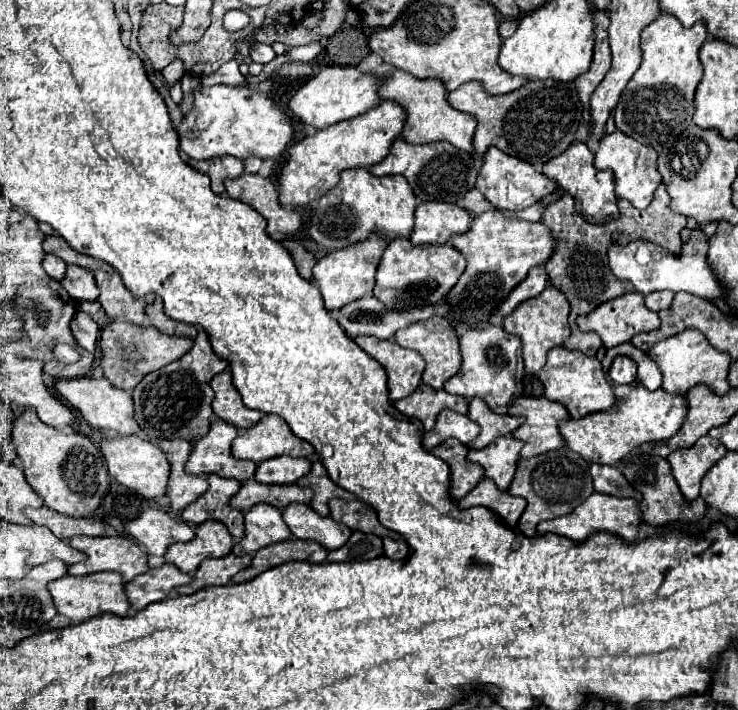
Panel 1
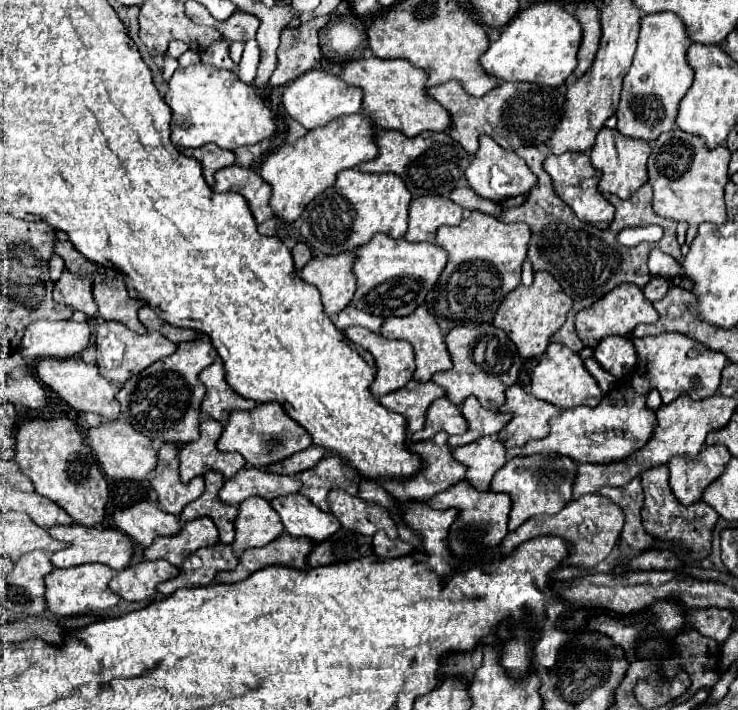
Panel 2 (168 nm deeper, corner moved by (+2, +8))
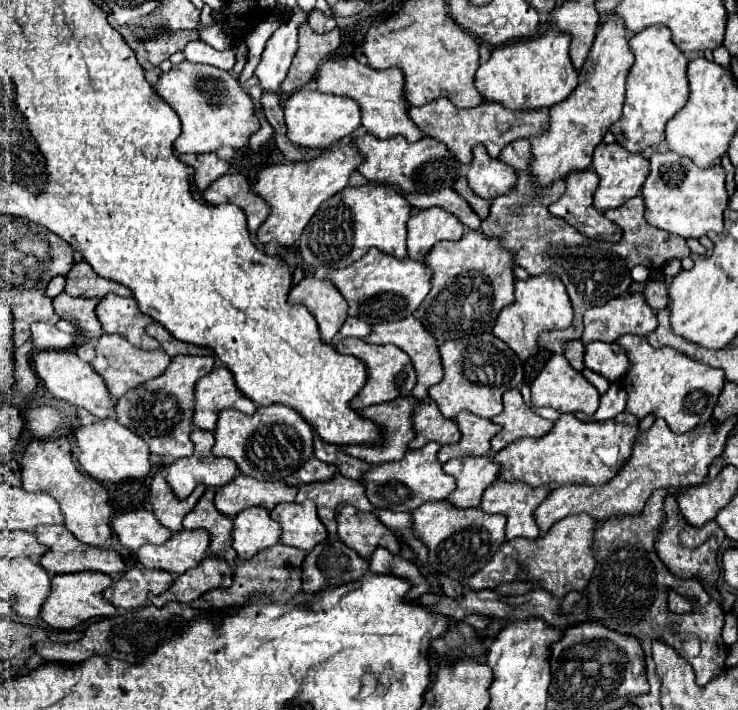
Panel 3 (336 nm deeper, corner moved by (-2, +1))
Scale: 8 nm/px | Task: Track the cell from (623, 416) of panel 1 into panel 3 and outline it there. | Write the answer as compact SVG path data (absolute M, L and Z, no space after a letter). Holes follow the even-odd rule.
M619 413L607 421L583 423L575 415L561 415L553 429L537 441L515 441L495 455L501 465L501 477L507 481L525 481L533 487L555 483L579 483L579 485L603 485L611 481L621 467L629 461L635 437L639 433L639 419L633 413Z

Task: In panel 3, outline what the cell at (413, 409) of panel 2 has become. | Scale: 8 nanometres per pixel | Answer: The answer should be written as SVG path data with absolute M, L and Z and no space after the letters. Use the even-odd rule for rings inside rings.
M397 397L393 401L363 409L361 411L363 417L373 419L385 429L385 445L343 447L343 451L371 465L385 463L385 461L399 461L407 451L407 445L415 439L413 411L417 403L419 401L415 397Z

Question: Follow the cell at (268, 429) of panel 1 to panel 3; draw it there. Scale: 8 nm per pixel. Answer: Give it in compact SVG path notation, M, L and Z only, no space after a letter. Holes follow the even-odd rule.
M285 405L259 407L253 415L225 409L219 415L215 429L213 455L233 459L237 467L253 479L281 481L313 457L313 429L301 419L299 413Z

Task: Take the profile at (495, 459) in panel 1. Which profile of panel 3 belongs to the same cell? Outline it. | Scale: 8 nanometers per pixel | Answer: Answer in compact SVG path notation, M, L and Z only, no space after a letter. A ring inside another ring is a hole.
M465 457L453 459L443 465L443 469L455 477L457 489L447 499L457 507L479 507L485 489L497 479L499 467L493 457Z

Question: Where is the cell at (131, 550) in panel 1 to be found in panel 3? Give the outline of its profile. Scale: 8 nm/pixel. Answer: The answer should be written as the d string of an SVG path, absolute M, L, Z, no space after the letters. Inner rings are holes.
M53 525L53 527L39 527L35 531L35 535L39 537L39 541L43 541L43 545L49 547L49 551L45 553L45 557L41 557L41 565L57 575L57 573L77 573L77 571L101 571L101 573L123 573L125 571L125 561L123 557L113 551L113 549L101 549L101 547L91 547L81 543L73 533L69 533L63 525Z

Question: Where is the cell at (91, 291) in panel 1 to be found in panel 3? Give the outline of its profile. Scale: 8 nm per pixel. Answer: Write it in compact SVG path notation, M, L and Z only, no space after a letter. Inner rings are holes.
M59 293L53 299L55 311L61 319L73 321L79 329L79 333L83 333L85 337L95 337L99 339L103 335L103 327L95 315L95 307L97 307L99 299L87 299L87 297L71 297L67 293Z

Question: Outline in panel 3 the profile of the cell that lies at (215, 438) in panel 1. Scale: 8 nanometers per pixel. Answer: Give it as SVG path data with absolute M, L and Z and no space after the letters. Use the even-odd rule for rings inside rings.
M195 429L191 439L195 443L195 453L191 457L177 459L165 471L167 483L179 499L189 497L199 483L207 487L223 487L237 475L237 465L233 459L217 459L211 453L215 445L211 431Z

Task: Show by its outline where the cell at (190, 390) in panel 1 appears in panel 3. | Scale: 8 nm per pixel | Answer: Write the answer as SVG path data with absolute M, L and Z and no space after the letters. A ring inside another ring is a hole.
M177 355L171 359L171 365L157 379L147 381L145 385L127 391L117 401L117 421L137 433L147 441L151 453L179 459L193 455L193 413L195 413L195 383L213 371L215 357L199 355Z

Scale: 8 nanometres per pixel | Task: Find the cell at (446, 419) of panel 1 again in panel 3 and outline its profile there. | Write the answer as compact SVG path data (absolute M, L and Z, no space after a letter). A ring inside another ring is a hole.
M423 399L413 413L413 429L417 437L409 443L409 449L421 449L429 441L437 441L441 445L457 443L461 439L461 431L453 419L441 415L437 403L433 399Z

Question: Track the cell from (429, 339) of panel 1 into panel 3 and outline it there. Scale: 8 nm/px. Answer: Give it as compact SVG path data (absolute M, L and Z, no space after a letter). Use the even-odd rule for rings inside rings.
M407 317L407 319L401 319L401 321L393 321L393 323L381 323L381 325L375 325L373 327L373 333L367 337L371 343L377 343L377 345L397 345L399 349L403 349L411 361L413 361L413 367L417 371L417 385L413 389L413 397L417 399L425 399L427 397L427 391L431 385L439 383L443 379L443 363L441 363L441 355L439 355L439 345L437 345L437 339L433 339L429 335L429 331L421 325L419 319L415 317Z

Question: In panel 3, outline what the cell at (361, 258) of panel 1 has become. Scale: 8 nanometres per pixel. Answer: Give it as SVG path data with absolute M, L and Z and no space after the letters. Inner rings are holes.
M305 277L301 283L297 283L289 293L291 303L303 303L309 307L309 311L315 315L321 339L331 343L333 337L339 333L341 325L347 319L347 301L341 293L337 293L337 287L333 281L317 279L317 277Z

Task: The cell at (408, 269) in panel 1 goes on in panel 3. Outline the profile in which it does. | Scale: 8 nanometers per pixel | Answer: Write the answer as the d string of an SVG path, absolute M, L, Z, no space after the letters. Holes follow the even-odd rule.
M373 247L357 263L331 271L327 279L333 279L341 295L347 299L351 317L357 317L369 325L379 325L413 315L431 291L433 271L425 265L425 261L413 261L409 257L397 259Z

